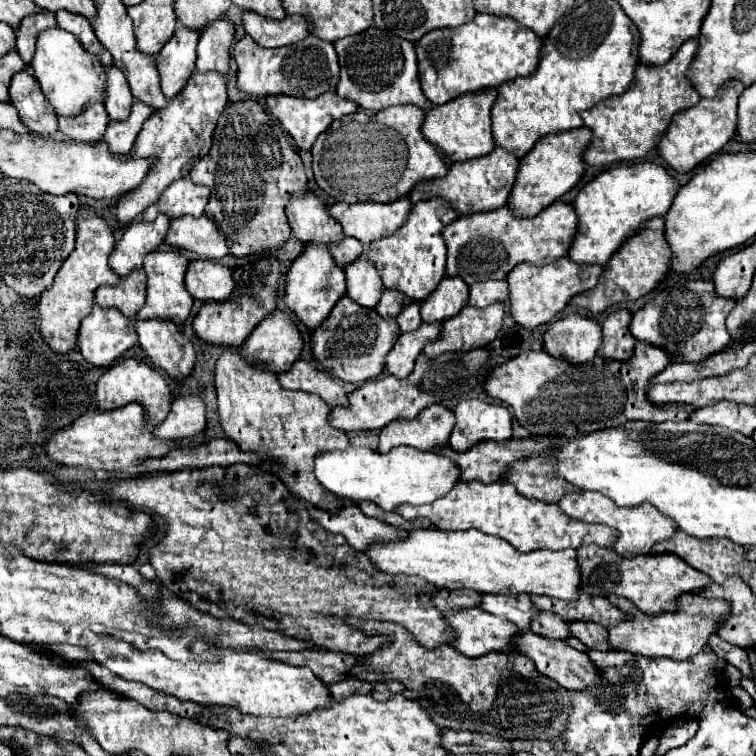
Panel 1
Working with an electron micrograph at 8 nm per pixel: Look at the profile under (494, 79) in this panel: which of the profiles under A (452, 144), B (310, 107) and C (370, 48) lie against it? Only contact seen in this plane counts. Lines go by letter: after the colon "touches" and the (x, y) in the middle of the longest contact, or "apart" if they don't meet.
A: touches (463, 94)
B: apart
C: touches (419, 76)

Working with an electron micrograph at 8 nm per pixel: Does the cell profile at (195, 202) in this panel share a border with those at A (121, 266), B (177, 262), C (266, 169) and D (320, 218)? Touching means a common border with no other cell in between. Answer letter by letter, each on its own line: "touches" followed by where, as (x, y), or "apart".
A: touches (155, 217)
B: apart
C: touches (204, 185)
D: apart

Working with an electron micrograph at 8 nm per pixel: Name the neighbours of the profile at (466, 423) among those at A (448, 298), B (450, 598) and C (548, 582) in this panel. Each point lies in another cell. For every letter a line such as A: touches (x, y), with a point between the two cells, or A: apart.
A: apart
B: apart
C: apart

